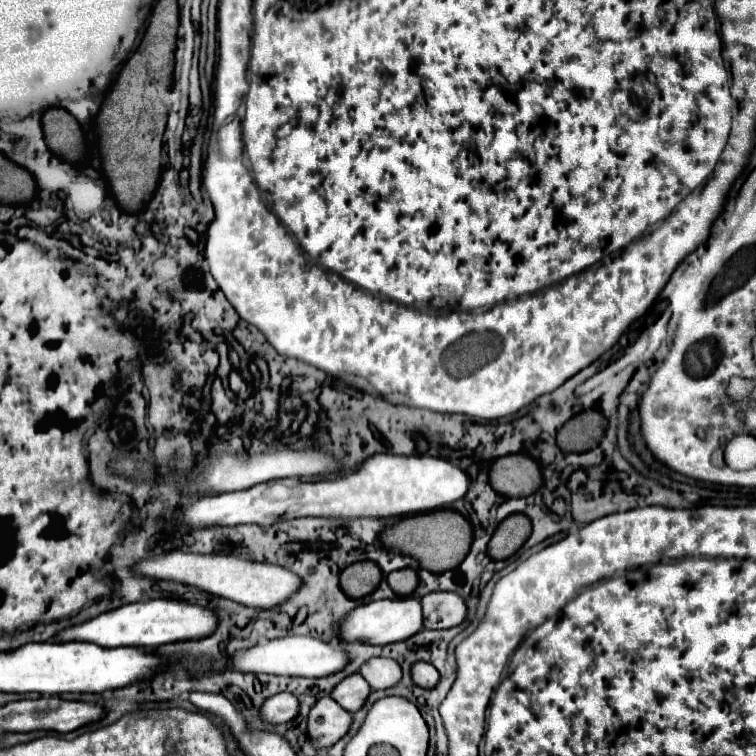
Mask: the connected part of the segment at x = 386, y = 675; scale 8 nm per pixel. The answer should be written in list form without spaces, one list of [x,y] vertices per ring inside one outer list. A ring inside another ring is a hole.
[[[372,658],[362,664],[360,674],[366,678],[372,690],[386,690],[400,682],[402,670],[400,664],[392,658]]]

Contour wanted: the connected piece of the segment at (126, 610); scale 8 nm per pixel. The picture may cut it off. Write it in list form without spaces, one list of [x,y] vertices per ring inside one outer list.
[[[156,598],[156,600],[126,604],[116,610],[108,610],[82,624],[68,626],[56,634],[56,642],[92,642],[102,648],[120,648],[120,646],[158,648],[158,646],[170,644],[170,642],[200,640],[200,638],[212,636],[216,632],[218,624],[220,624],[218,616],[210,608],[190,604],[184,600]]]

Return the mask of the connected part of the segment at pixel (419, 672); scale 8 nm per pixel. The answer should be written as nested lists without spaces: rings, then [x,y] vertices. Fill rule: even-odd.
[[[416,662],[412,666],[412,680],[420,686],[420,688],[436,688],[436,684],[440,682],[440,674],[432,664],[426,662]]]

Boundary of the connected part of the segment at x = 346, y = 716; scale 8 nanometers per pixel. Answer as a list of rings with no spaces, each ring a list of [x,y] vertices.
[[[330,696],[320,698],[308,716],[308,734],[316,748],[328,748],[338,742],[352,726],[352,714]]]

